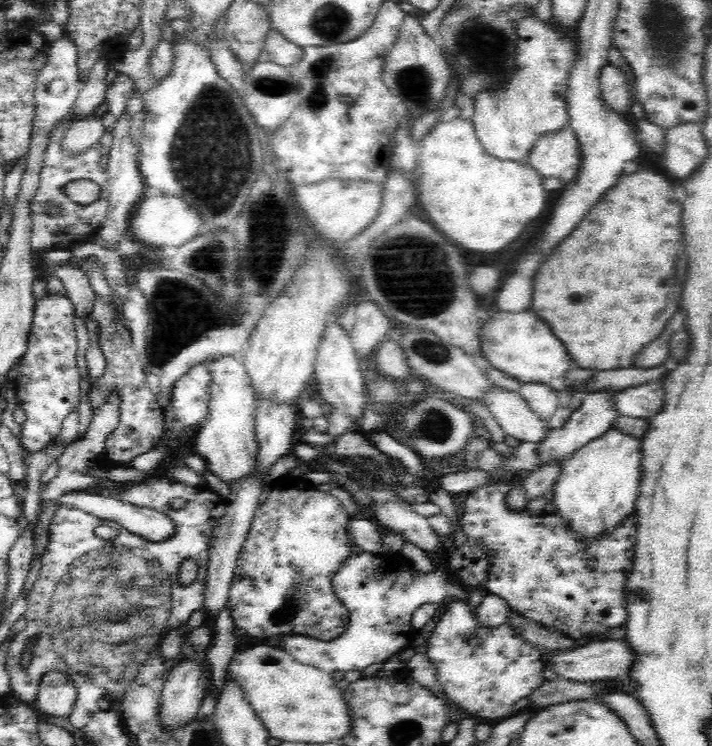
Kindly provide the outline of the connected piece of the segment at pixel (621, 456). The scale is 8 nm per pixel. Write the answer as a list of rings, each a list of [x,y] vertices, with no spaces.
[[[612,428],[562,462],[562,474],[550,490],[554,496],[552,504],[556,514],[566,518],[570,530],[580,538],[594,540],[596,536],[608,534],[626,516],[636,512],[642,478],[642,446],[644,442],[640,438]]]

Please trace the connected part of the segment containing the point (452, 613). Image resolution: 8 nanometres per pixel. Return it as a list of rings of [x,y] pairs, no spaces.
[[[450,598],[450,600],[444,600],[442,604],[444,604],[446,608],[444,608],[444,612],[440,614],[440,618],[436,618],[436,626],[432,626],[432,636],[430,636],[430,640],[428,640],[428,660],[430,660],[430,662],[434,664],[434,668],[436,668],[436,680],[440,682],[440,686],[442,686],[442,690],[444,690],[444,700],[446,700],[446,702],[452,702],[454,706],[458,706],[458,710],[460,710],[464,716],[500,718],[500,716],[506,716],[520,698],[526,698],[526,696],[530,696],[534,690],[540,690],[540,686],[546,682],[544,672],[542,672],[542,670],[544,670],[544,662],[542,662],[544,656],[542,656],[532,644],[528,644],[528,642],[520,636],[520,630],[512,630],[508,624],[498,626],[498,628],[484,628],[484,626],[480,626],[478,620],[476,620],[474,608],[472,608],[468,602],[462,602],[462,600]]]

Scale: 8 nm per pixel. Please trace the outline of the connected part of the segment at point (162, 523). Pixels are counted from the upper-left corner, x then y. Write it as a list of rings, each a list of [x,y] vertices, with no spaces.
[[[68,492],[68,494],[62,494],[58,498],[58,504],[60,506],[72,506],[72,508],[78,508],[78,510],[84,510],[84,512],[90,512],[90,514],[102,518],[102,520],[108,520],[108,522],[114,520],[114,522],[122,524],[128,532],[132,532],[136,536],[142,536],[148,542],[164,542],[168,538],[174,538],[174,534],[178,530],[176,528],[176,522],[170,516],[166,516],[166,514],[154,510],[154,508],[140,508],[136,504],[122,502],[120,498],[102,496],[100,492]]]

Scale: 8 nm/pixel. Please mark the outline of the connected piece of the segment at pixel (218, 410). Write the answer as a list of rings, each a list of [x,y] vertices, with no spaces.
[[[240,356],[220,358],[210,364],[210,410],[196,438],[196,452],[208,464],[210,474],[222,478],[222,482],[236,482],[256,472],[256,392],[252,390],[250,376]]]

